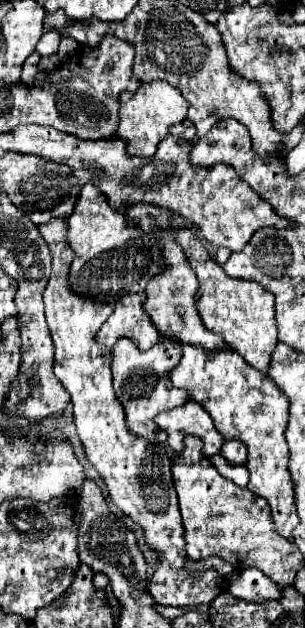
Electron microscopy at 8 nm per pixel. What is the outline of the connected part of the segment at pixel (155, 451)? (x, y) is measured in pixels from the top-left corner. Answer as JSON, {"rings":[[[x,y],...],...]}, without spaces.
{"rings":[[[61,218],[51,220],[39,226],[39,232],[53,254],[53,272],[45,288],[45,314],[55,344],[55,376],[71,394],[75,426],[85,454],[105,480],[111,500],[143,528],[147,544],[159,552],[161,564],[149,584],[151,596],[157,600],[157,604],[209,604],[223,592],[225,580],[217,574],[211,574],[211,570],[205,570],[203,574],[175,574],[175,570],[183,566],[187,554],[183,550],[183,522],[179,518],[177,494],[171,478],[171,458],[167,448],[161,448],[159,444],[139,438],[127,430],[125,410],[113,390],[111,350],[99,346],[95,340],[97,330],[111,316],[113,306],[109,302],[83,298],[69,286],[73,250],[67,242],[67,222]]]}

